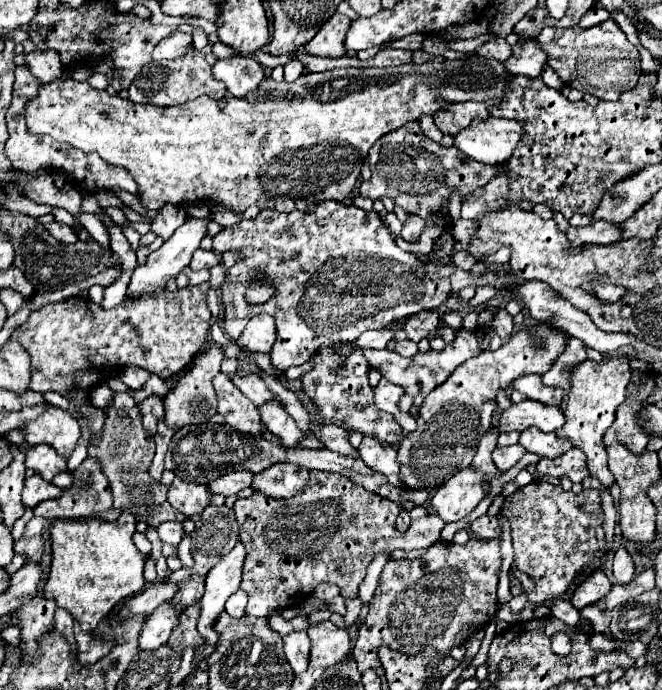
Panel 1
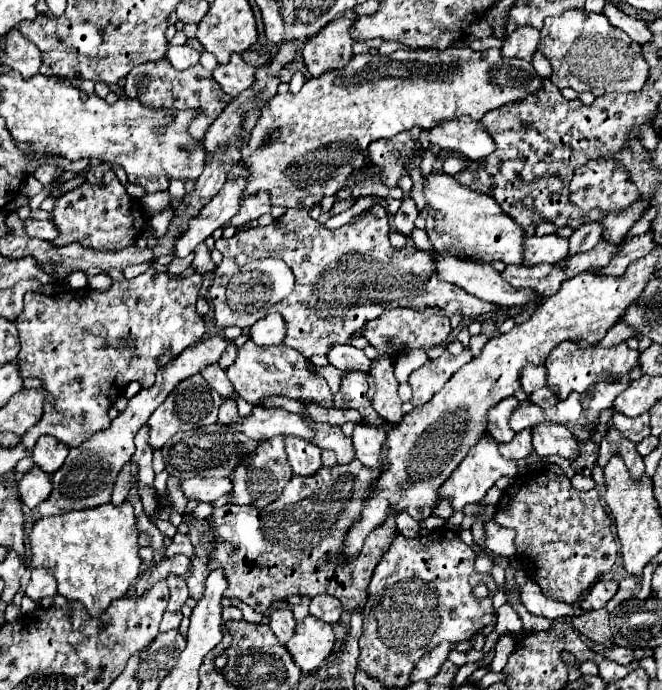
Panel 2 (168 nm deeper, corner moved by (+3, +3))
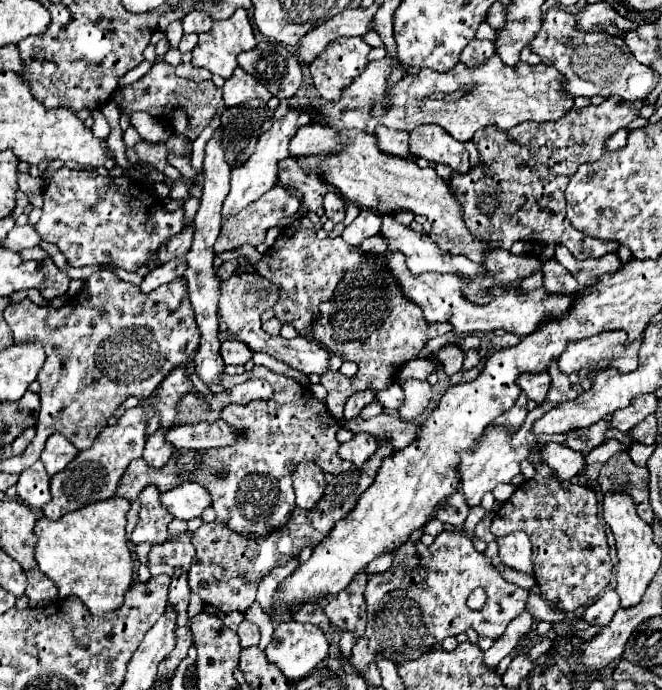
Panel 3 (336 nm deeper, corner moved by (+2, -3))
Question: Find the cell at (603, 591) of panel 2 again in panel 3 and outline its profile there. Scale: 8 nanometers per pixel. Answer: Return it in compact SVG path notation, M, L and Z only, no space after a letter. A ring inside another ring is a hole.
M607 590L597 602L593 602L585 614L583 620L591 622L593 626L605 626L611 622L611 618L615 616L615 612L619 610L619 598L615 590Z

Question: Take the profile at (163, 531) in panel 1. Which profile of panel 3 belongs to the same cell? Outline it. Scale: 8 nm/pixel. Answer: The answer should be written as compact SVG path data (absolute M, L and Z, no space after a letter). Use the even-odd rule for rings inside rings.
M145 486L139 494L141 512L139 512L139 524L131 534L131 542L165 542L167 536L167 524L173 520L169 510L161 504L161 492L157 486Z

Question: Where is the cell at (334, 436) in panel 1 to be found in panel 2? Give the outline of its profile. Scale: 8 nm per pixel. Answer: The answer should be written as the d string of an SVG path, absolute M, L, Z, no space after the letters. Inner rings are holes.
M252 408L250 416L240 418L234 424L228 424L230 430L242 432L252 440L264 440L272 436L298 436L304 440L314 438L312 428L300 414L292 414L284 408Z

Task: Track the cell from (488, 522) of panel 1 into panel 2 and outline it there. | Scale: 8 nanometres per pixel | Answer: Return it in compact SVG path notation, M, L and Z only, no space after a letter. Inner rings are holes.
M490 520L490 522L484 526L484 530L486 530L486 548L488 548L492 554L504 556L504 558L516 554L516 542L514 542L516 532L498 526L494 520Z

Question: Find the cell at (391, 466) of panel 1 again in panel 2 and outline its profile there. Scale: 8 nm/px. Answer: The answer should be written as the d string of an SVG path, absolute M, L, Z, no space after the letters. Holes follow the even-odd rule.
M356 426L352 432L352 444L356 448L356 458L368 468L382 468L380 454L386 442L386 430L372 426Z

